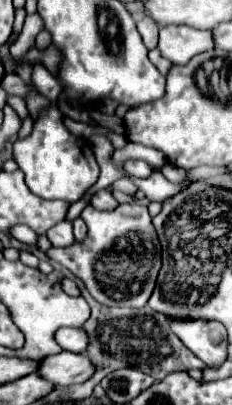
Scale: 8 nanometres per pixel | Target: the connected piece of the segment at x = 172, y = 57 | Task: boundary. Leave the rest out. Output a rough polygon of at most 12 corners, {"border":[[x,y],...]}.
{"border":[[164,26],[160,52],[174,64],[214,48],[210,30]]}

